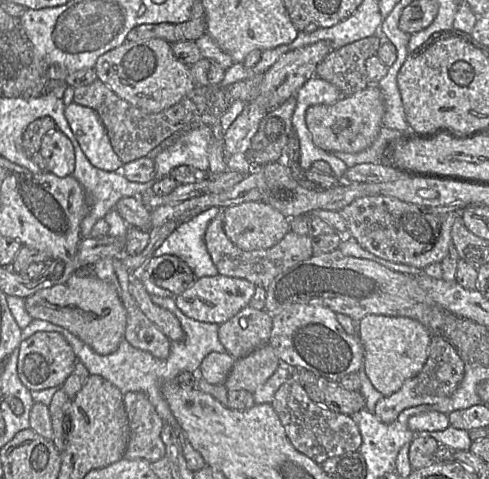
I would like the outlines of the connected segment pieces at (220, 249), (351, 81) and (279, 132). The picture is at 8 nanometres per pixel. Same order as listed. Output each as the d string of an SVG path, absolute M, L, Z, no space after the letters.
M222 212L209 223L204 240L211 259L218 270L218 274L242 278L265 289L276 276L313 255L313 238L299 235L291 230L277 244L270 248L252 251L242 250L225 234Z
M369 36L330 52L316 67L317 77L351 96L369 85L365 62L375 55L382 38Z
M295 96L269 111L260 123L245 156L252 167L283 162L283 150L295 129L292 116L296 108Z

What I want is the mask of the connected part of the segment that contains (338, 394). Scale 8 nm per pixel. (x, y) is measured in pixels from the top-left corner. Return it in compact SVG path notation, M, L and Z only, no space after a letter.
M301 368L291 369L291 376L304 388L316 404L336 413L352 415L365 408L359 391L348 391L339 382L330 381Z

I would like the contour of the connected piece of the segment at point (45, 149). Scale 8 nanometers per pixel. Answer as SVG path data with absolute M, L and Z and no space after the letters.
M58 128L43 136L39 153L44 158L47 171L57 177L72 175L75 168L74 147Z

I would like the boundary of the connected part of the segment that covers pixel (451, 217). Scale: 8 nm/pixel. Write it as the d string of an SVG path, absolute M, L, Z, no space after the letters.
M369 195L355 199L352 203L339 211L343 217L348 234L354 237L359 245L370 253L382 259L407 264L419 269L439 262L445 258L452 245L451 229L457 217L469 207L467 203L455 202L446 206L418 206L384 195Z

